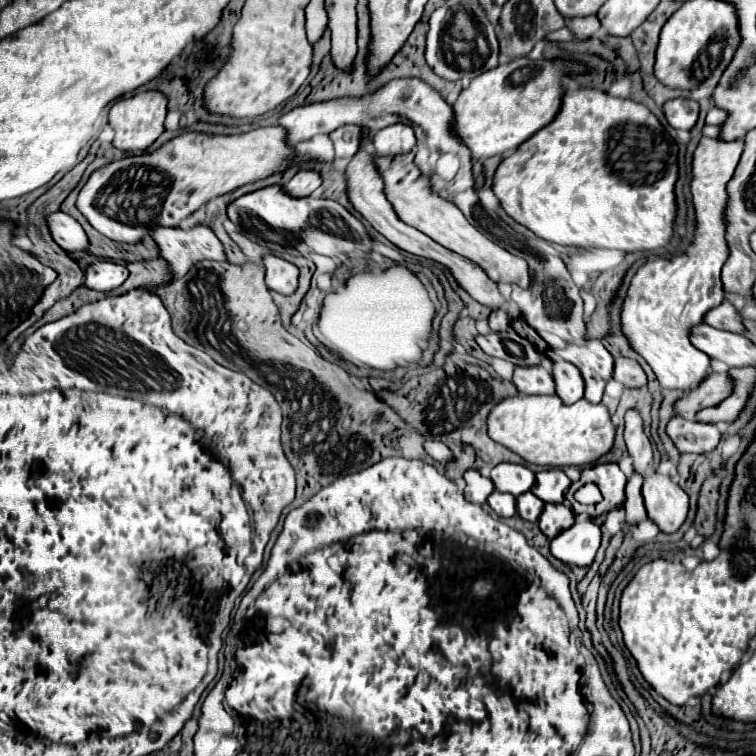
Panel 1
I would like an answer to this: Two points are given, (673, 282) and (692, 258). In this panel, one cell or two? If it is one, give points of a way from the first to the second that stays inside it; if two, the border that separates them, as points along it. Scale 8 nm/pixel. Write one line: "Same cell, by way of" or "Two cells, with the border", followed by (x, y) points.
Same cell, by way of (678, 276)

